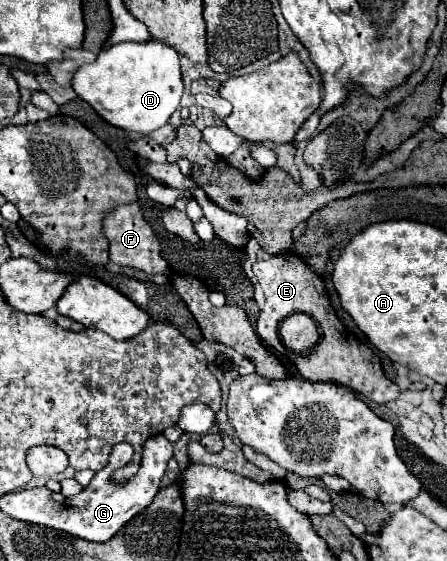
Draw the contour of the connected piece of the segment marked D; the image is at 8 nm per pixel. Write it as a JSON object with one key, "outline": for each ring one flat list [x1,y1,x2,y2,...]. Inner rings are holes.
{"outline":[[160,40,142,44,120,42,102,50,96,62,80,66,72,78,72,88,78,98,88,102,96,110,96,114,108,124,128,132,150,134,162,128,180,104,180,56,176,50,172,50]]}

